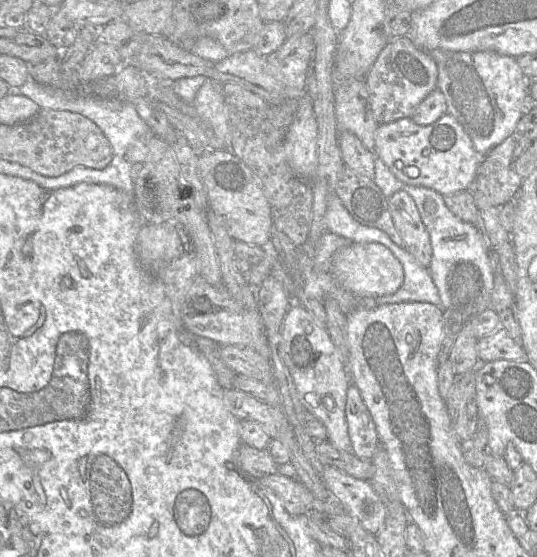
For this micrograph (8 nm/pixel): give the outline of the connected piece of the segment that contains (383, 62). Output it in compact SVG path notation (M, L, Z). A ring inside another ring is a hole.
M408 35L388 41L366 76L369 102L376 121L381 124L410 118L415 108L435 88L437 88L438 68L427 51L417 47Z

